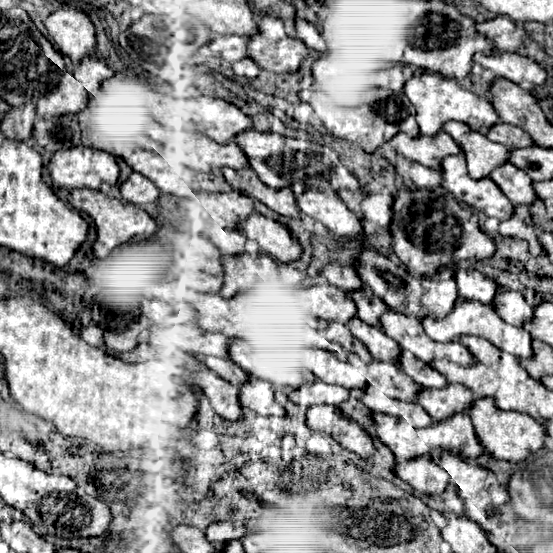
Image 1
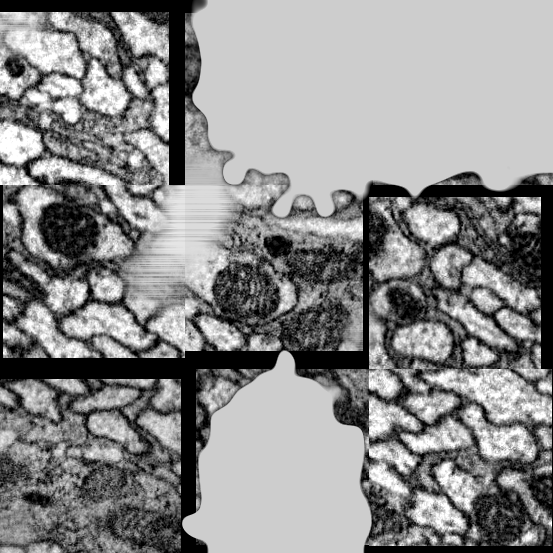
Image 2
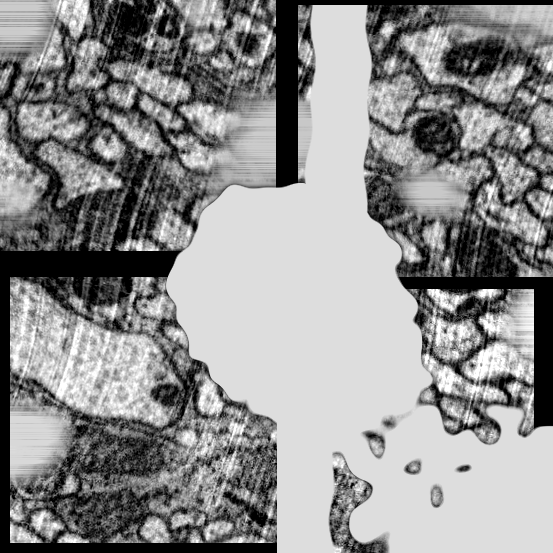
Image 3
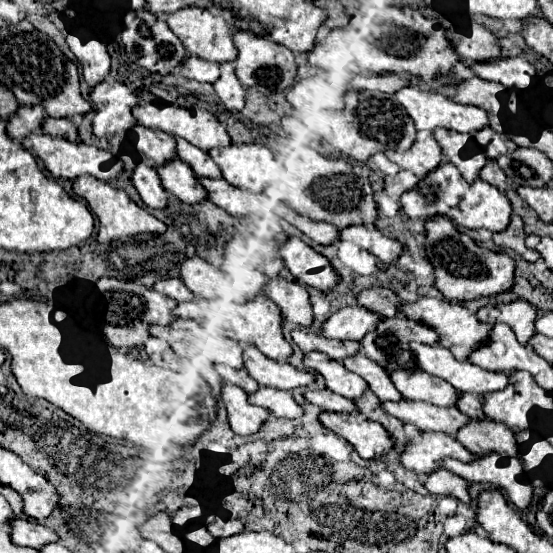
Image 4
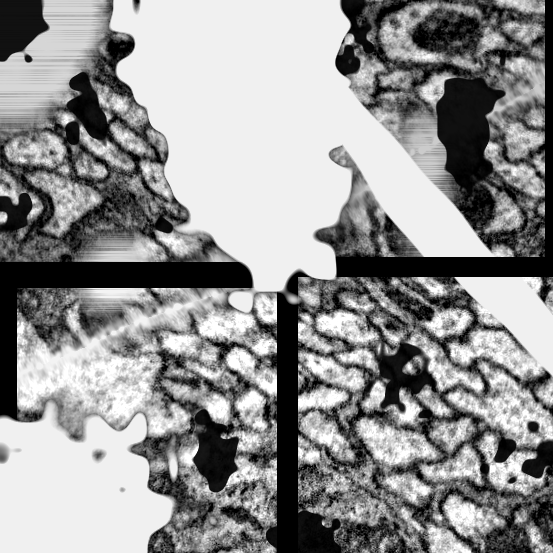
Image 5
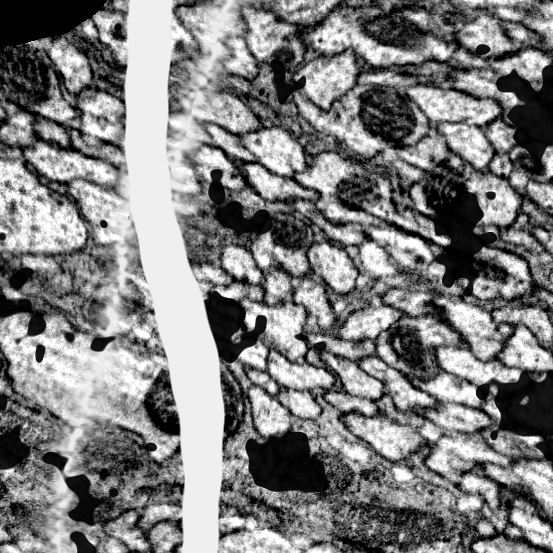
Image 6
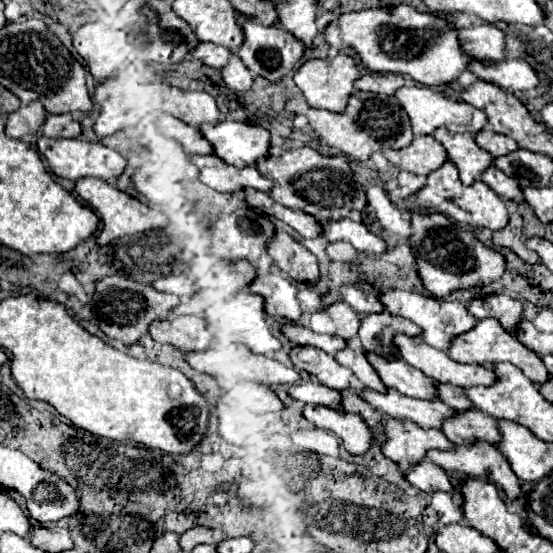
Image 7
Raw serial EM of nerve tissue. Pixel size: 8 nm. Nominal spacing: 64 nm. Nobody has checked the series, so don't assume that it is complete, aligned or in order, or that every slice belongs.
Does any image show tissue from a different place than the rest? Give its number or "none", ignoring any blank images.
none

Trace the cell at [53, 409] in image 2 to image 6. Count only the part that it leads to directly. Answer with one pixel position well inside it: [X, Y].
[301, 405]

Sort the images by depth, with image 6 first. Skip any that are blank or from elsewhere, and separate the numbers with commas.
6, 4, 7, 3, 1, 5, 2

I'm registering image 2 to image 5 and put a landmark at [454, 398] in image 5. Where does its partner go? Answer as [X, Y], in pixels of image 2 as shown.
[440, 379]

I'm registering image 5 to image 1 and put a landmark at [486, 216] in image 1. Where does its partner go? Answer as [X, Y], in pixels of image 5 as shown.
[518, 194]

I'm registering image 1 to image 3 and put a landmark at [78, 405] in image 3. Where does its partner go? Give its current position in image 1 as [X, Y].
[91, 437]

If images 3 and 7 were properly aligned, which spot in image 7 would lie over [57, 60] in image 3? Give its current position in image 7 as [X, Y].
[78, 96]

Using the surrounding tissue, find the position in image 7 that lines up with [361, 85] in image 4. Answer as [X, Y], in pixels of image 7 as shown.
[356, 84]

